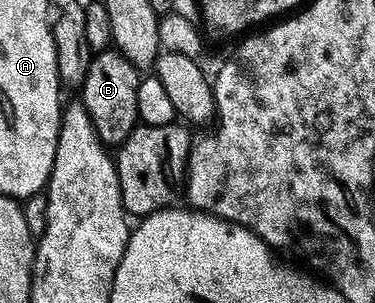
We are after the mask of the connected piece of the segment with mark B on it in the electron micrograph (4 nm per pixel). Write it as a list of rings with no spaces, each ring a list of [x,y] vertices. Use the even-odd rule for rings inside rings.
[[[115,50],[97,52],[92,57],[82,85],[82,103],[92,119],[94,130],[104,146],[119,146],[135,130],[138,114],[138,86],[142,76],[136,67]]]

